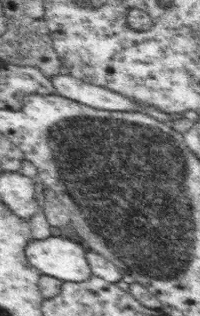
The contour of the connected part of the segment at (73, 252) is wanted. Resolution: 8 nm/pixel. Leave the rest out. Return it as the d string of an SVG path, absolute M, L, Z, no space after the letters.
M67 237L33 239L26 245L25 254L41 274L63 282L81 283L93 275L82 244Z

